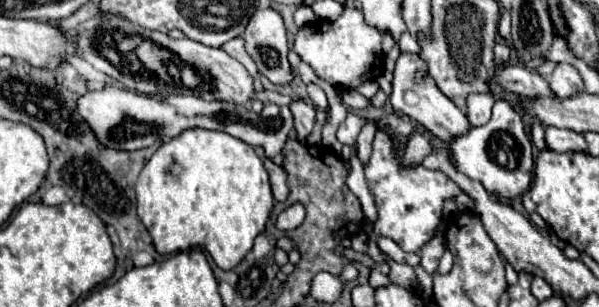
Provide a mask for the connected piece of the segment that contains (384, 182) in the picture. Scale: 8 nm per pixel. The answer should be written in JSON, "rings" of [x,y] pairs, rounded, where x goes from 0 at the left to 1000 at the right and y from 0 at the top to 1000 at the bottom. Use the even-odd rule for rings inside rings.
{"rings":[[[629,427],[619,518],[606,537],[606,550],[633,687],[623,746],[629,765],[656,779],[673,818],[699,818],[726,759],[726,739],[736,713],[740,655],[770,629],[770,616],[736,557],[720,557],[693,531],[673,537],[643,427]]]}

